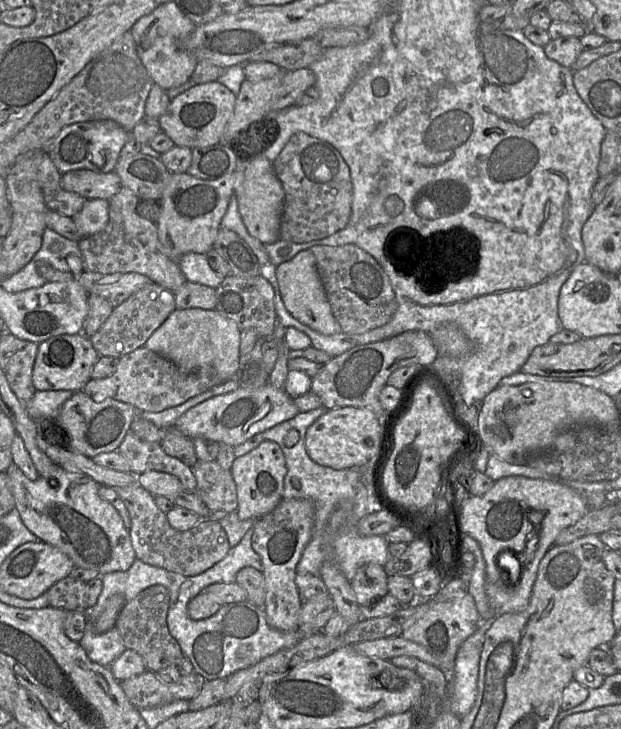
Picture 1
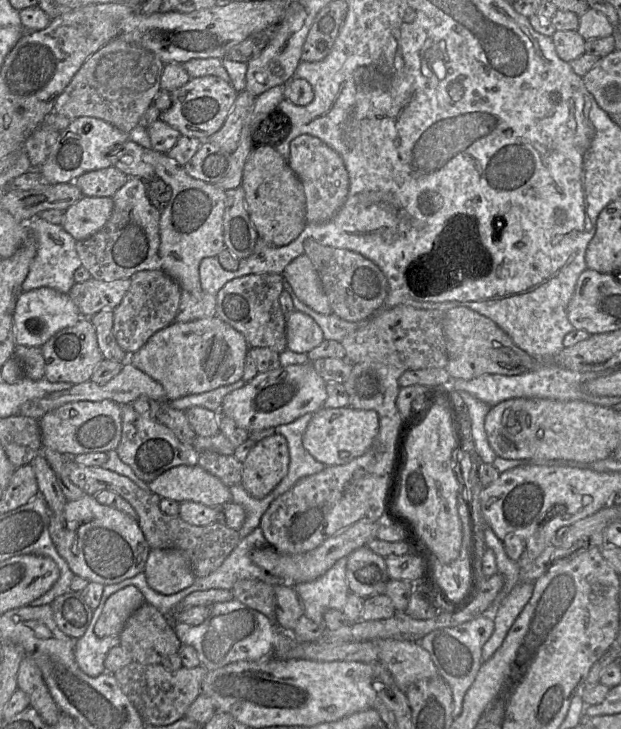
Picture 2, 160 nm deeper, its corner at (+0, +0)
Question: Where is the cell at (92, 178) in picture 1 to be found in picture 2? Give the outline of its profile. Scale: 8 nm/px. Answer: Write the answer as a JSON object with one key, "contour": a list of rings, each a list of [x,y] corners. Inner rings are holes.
{"contour":[[[114,166],[87,172],[79,176],[74,184],[83,196],[113,197],[128,181],[128,176]]]}

